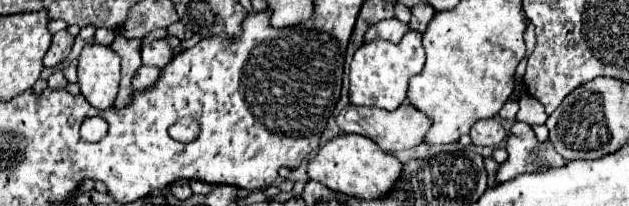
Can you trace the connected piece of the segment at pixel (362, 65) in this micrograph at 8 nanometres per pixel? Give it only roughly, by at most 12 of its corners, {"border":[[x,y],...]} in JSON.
{"border":[[423,35],[371,41],[351,61],[349,101],[397,109],[425,65]]}

